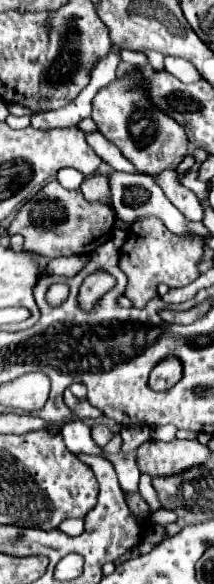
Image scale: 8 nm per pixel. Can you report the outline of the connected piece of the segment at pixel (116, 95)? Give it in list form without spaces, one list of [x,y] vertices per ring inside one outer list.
[[[118,77],[96,93],[92,101],[92,119],[96,121],[100,133],[112,141],[140,173],[156,175],[162,169],[174,169],[188,151],[184,129],[172,123],[168,115],[160,115],[160,111],[148,107],[148,99],[144,99],[140,91],[132,91],[128,79]]]

